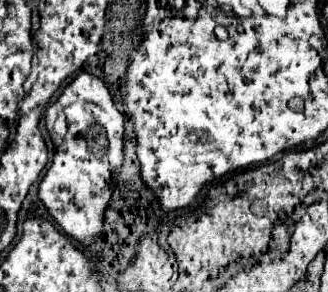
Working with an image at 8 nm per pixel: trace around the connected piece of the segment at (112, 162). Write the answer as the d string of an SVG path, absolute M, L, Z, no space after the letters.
M87 72L79 74L57 102L47 108L45 124L49 134L53 132L57 110L67 114L67 134L63 144L55 148L53 164L39 184L39 198L69 236L89 246L103 230L103 212L111 198L111 184L123 164L125 118L115 108L105 82Z

